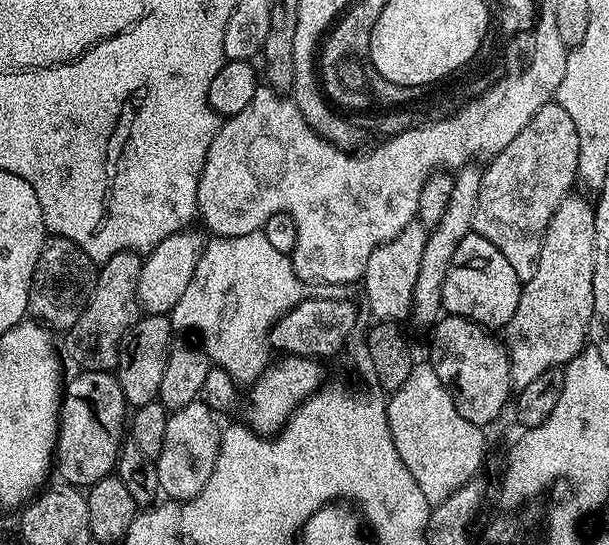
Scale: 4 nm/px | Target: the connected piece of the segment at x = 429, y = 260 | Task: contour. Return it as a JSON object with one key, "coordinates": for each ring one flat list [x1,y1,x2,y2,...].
{"coordinates":[[466,165,453,175,453,188,451,199,447,201,447,209,443,209,443,217,437,222,437,226,429,231,427,245,423,245,423,261,419,261,419,277,415,277,411,319,425,329,432,328,442,314,441,290,447,277,447,269,451,265,451,257,455,257,459,241,463,241,463,237,467,237,473,231,475,201,479,201,481,173,480,166]]}

